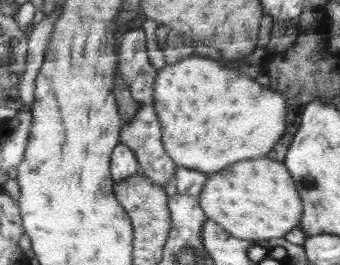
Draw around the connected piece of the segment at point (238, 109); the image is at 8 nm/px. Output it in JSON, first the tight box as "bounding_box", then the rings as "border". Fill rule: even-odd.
{"bounding_box":[154,57,288,175],"border":[[[188,57],[157,71],[154,80],[154,109],[161,125],[161,141],[166,154],[177,166],[194,169],[208,175],[221,172],[242,160],[266,155],[280,140],[288,125],[288,103],[276,90],[238,75],[238,71],[224,69],[206,57]]]}

